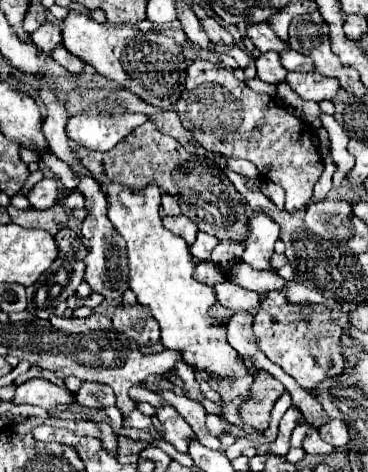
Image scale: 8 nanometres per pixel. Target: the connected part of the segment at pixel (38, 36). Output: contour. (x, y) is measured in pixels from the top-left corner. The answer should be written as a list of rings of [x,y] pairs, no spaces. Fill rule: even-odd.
[[[44,23],[44,25],[40,25],[30,37],[32,37],[32,41],[44,51],[44,53],[52,53],[56,47],[58,47],[58,41],[56,41],[56,31],[60,31],[58,29],[58,25],[52,25],[52,23]]]

